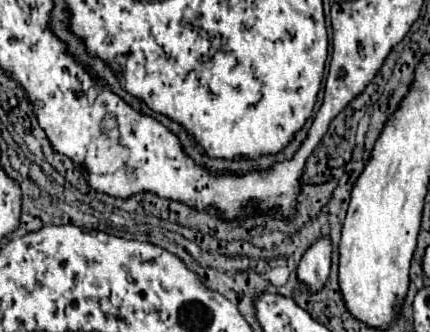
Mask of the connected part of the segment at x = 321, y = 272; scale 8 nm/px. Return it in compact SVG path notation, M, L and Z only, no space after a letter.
M320 236L302 256L298 264L298 278L312 290L320 290L330 274L332 242L328 236Z

